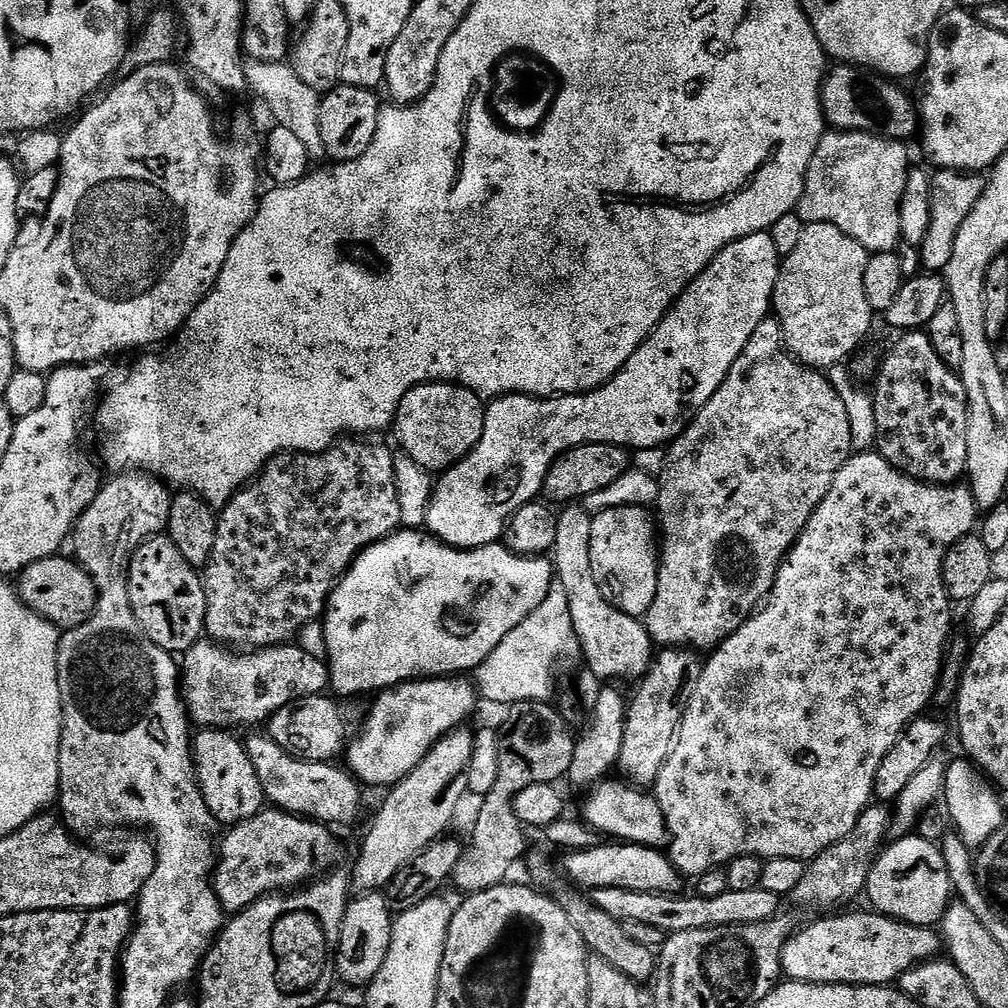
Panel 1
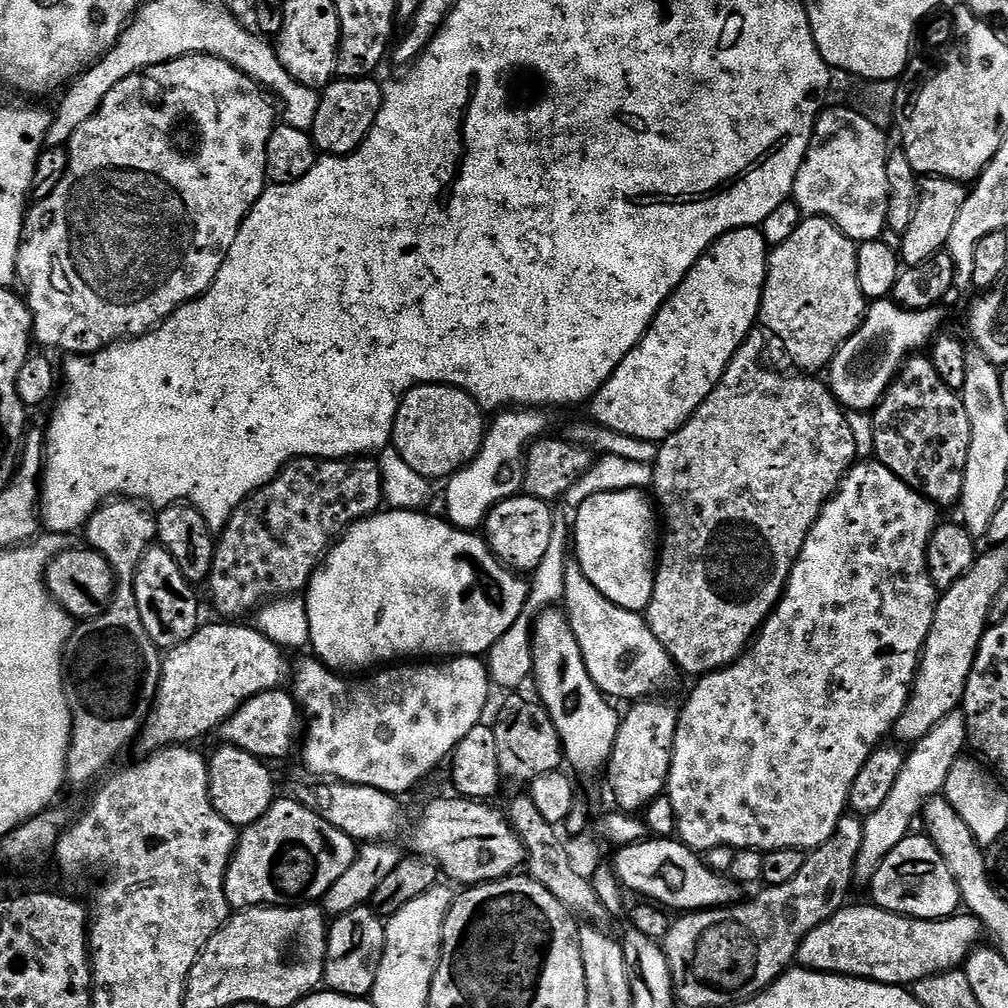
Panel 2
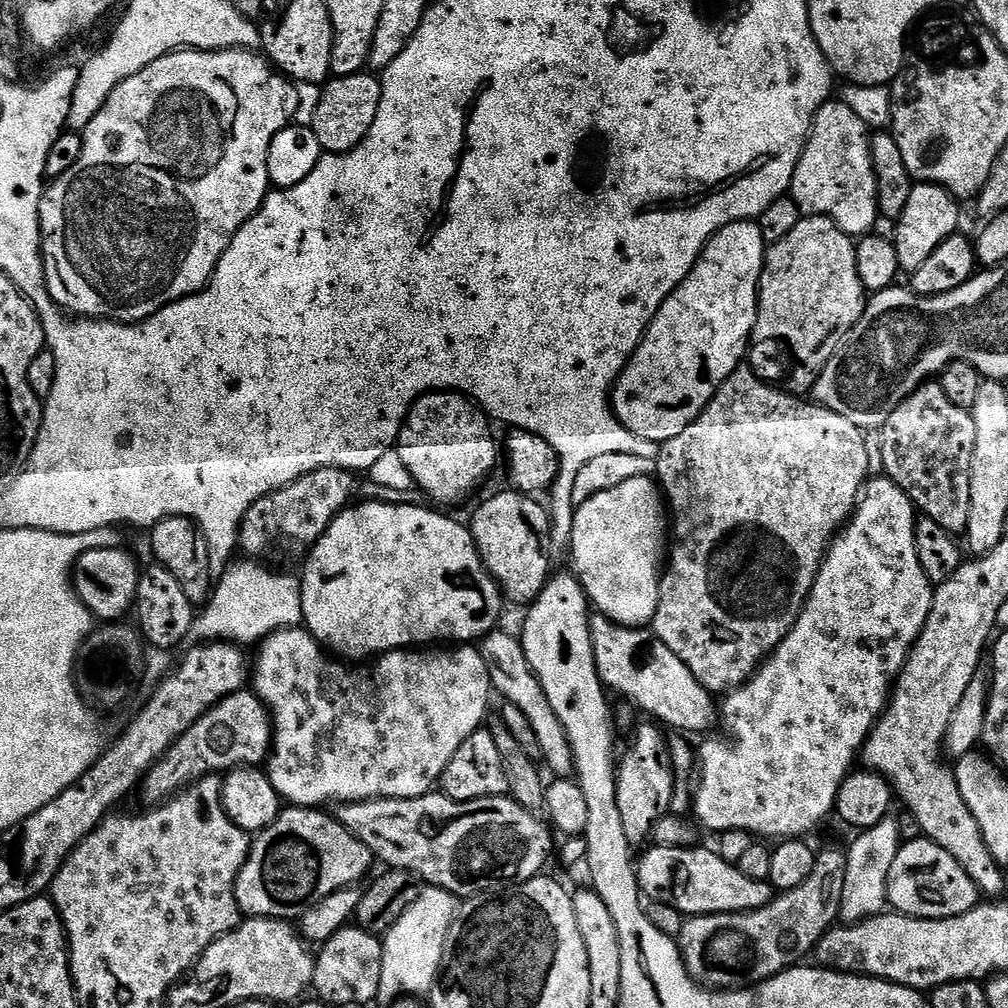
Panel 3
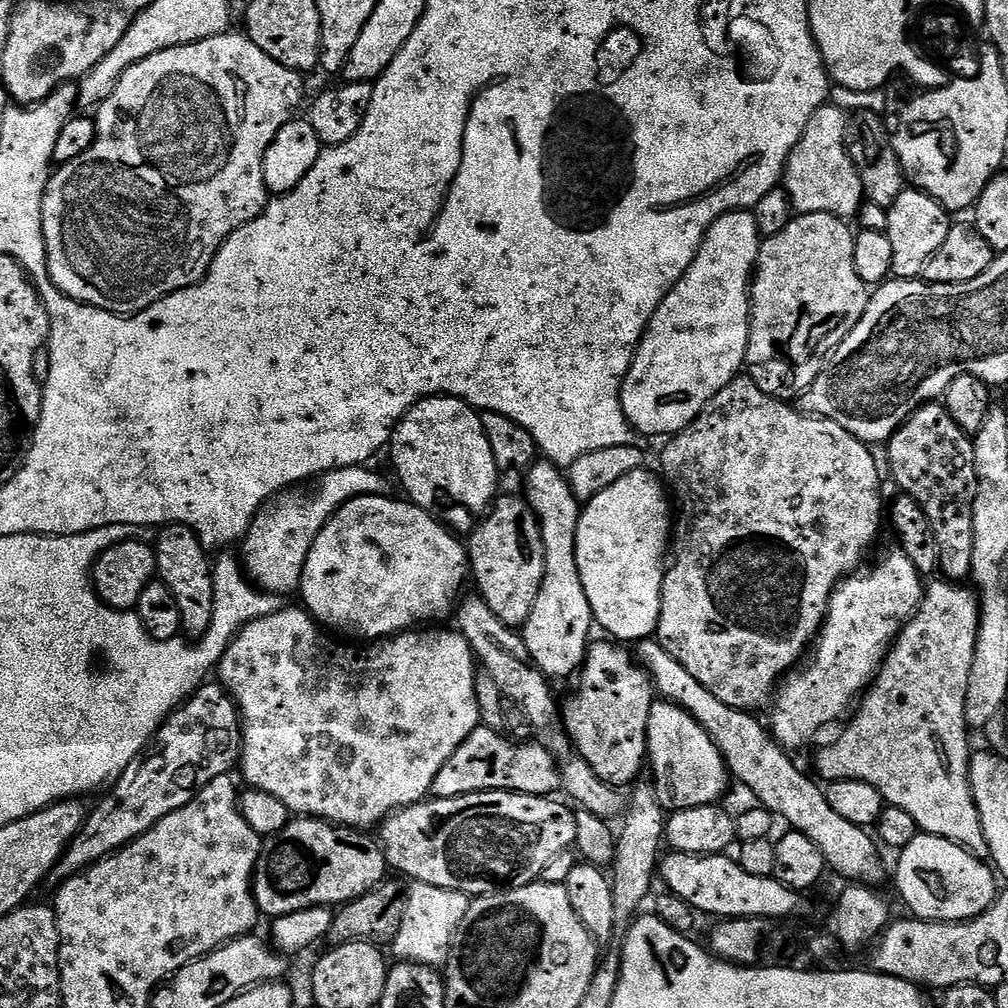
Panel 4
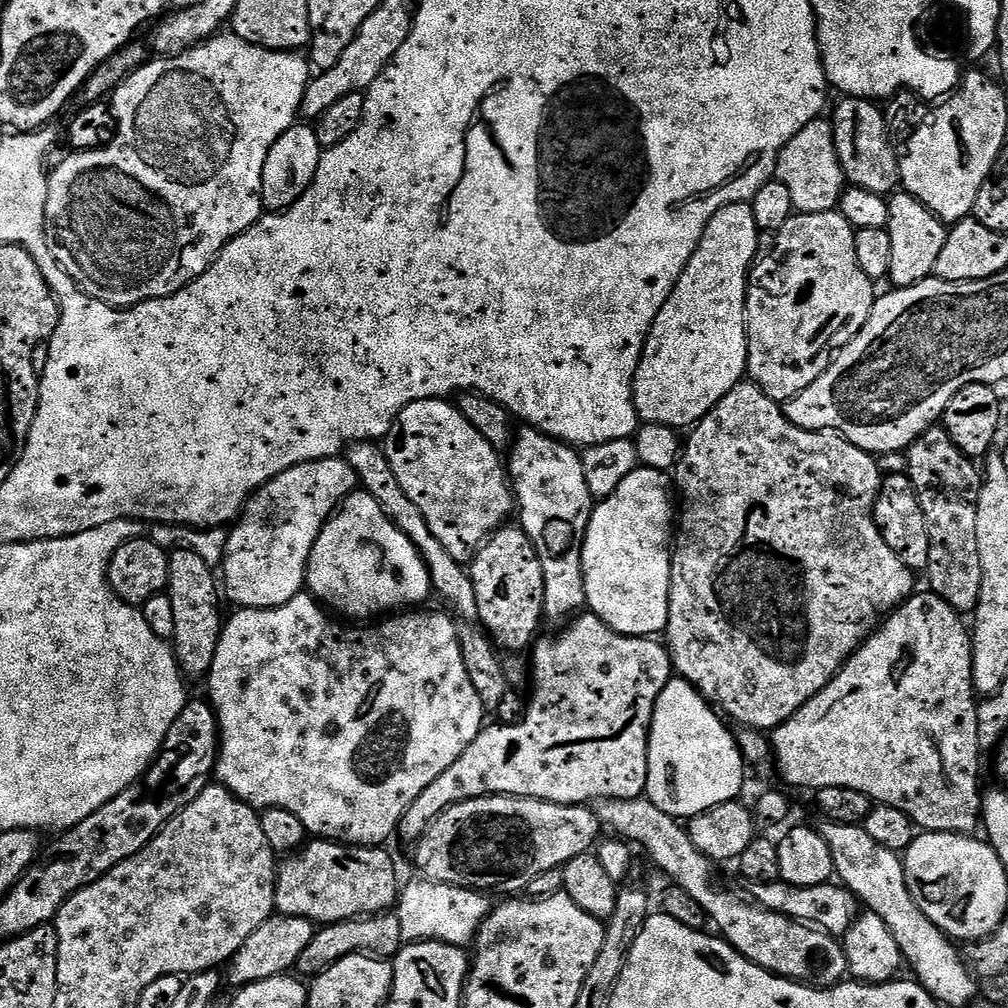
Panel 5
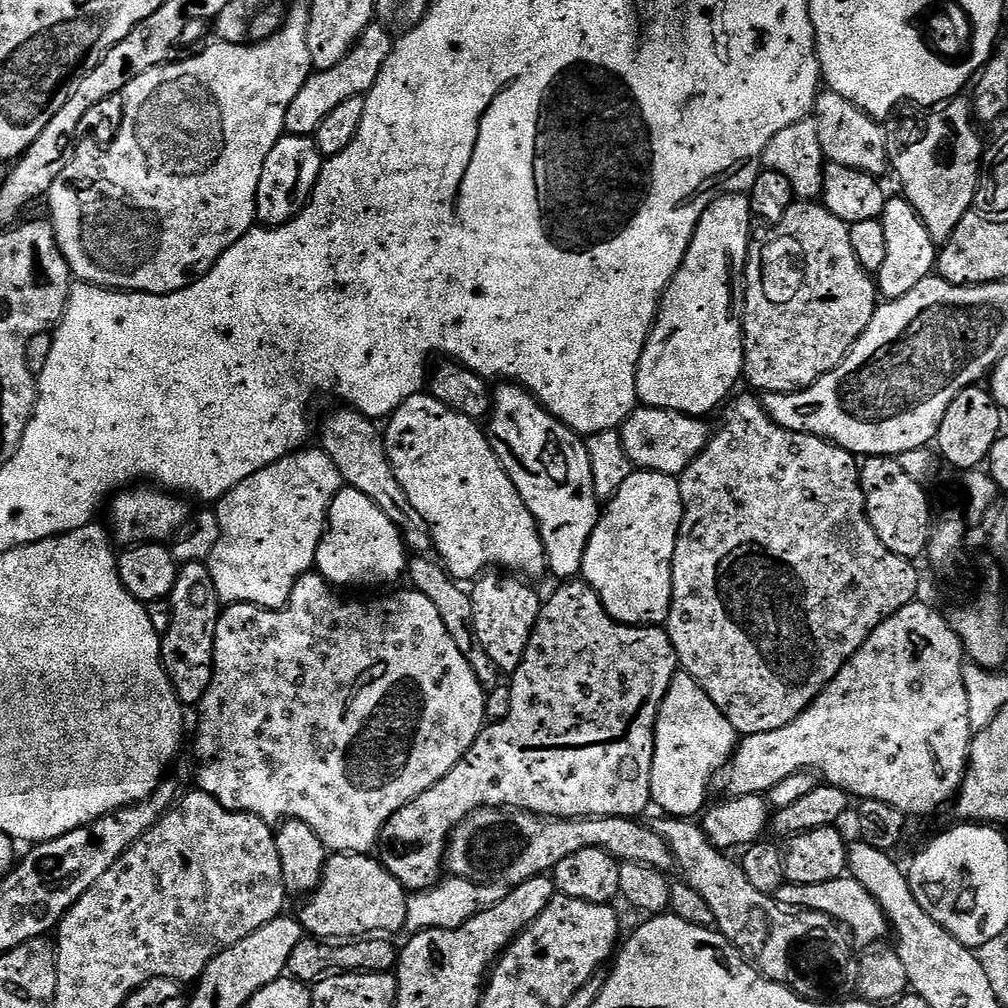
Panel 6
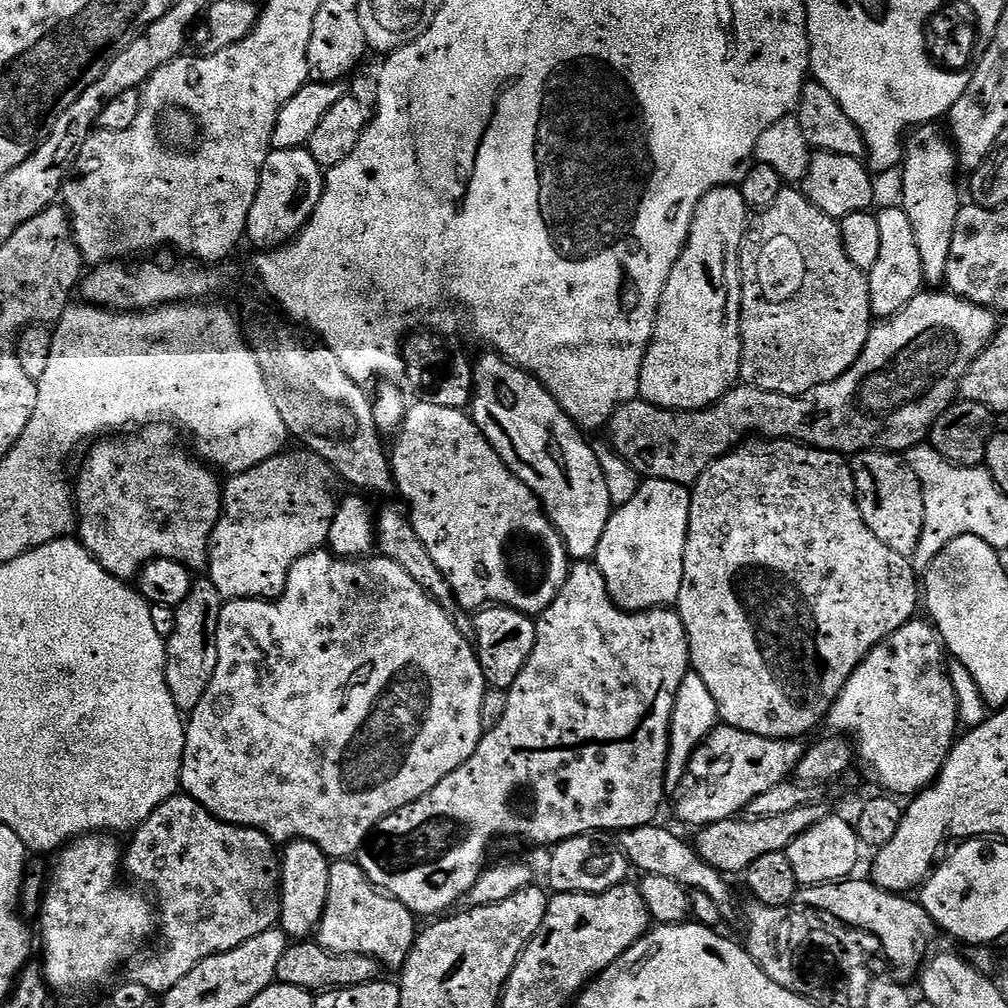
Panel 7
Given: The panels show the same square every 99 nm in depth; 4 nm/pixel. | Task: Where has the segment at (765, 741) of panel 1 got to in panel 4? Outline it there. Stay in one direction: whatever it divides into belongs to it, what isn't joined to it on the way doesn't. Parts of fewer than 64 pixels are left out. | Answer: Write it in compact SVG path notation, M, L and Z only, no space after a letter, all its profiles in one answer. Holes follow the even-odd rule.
M893 550L873 568L867 568L836 585L828 603L828 616L806 663L779 685L770 708L770 731L785 750L827 746L840 735L842 728L836 723L853 711L905 624L920 611L926 584L904 552Z

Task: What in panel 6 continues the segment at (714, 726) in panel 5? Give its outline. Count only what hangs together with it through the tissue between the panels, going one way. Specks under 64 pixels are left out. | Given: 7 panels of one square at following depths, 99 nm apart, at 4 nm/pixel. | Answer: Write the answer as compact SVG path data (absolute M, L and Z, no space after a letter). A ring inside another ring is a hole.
M677 671L656 719L654 766L650 778L652 804L669 816L699 817L709 803L708 787L716 771L729 767L737 743L738 733L734 726L730 726L722 710L710 702L706 690L694 682L689 672Z

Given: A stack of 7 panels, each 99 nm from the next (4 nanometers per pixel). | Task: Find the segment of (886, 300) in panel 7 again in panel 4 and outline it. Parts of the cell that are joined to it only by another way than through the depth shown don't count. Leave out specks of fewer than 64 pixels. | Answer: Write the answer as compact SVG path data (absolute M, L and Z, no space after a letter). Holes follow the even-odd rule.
M911 186L905 187L904 192L898 194L898 198L887 210L887 234L894 253L892 276L897 280L915 280L923 277L930 258L938 254L942 242L946 242L946 234L950 234L953 217L938 201L930 198L930 194Z

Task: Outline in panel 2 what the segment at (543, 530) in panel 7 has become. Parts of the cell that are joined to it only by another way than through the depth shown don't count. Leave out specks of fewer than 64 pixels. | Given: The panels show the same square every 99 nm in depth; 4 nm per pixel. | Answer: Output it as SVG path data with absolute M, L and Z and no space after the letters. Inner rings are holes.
M417 386L404 395L396 411L392 444L418 474L432 482L443 481L479 454L486 433L483 415L480 405L460 388Z

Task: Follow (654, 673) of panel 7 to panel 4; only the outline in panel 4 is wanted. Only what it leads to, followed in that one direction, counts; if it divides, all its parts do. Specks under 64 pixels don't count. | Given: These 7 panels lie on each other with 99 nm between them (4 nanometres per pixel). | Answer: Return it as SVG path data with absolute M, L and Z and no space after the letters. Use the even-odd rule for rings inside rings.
M603 638L591 645L588 655L578 673L580 689L576 696L572 696L562 704L562 728L567 733L568 739L574 745L575 751L586 761L589 766L602 778L606 784L625 786L640 771L645 771L646 757L648 754L648 719L654 703L654 685L652 677L648 675L647 668L637 662L627 652L627 647ZM483 726L476 727L470 734L470 738L466 738L466 742L462 742L462 746L458 746L458 750L454 750L454 754L446 762L446 766L442 766L442 770L438 770L438 778L434 778L432 783L431 795L437 800L458 798L475 792L525 792L531 796L551 797L555 793L552 791L561 787L558 760L543 743L532 743L513 742L507 735Z

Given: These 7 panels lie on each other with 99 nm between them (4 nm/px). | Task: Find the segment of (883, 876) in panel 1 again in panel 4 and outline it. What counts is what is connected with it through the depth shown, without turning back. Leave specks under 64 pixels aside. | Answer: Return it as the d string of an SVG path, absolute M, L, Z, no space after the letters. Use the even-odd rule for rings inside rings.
M919 834L908 846L903 848L899 856L900 861L896 864L896 888L900 891L905 906L912 911L909 913L913 917L933 922L973 920L976 916L981 916L998 895L997 873L981 857L972 855L962 846L958 846L946 838Z

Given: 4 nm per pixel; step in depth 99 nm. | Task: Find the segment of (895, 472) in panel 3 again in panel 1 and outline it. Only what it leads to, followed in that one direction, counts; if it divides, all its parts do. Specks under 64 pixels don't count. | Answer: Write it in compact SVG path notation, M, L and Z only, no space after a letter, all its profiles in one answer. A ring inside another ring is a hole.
M910 330L903 333L903 336L888 352L884 360L878 366L878 375L876 380L876 392L874 391L874 414L878 418L878 430L874 441L875 451L880 453L886 462L890 462L904 473L906 476L912 476L916 480L922 480L926 484L953 484L959 481L968 471L968 459L966 458L966 430L968 429L968 399L966 390L962 386L959 375L953 369L950 369L938 357L937 351L934 350L933 343L925 331Z

